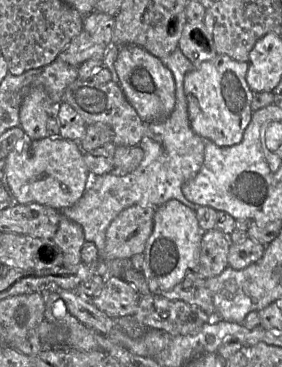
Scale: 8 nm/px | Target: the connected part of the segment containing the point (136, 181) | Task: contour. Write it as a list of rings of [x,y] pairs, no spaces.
[[[178,47],[166,57],[159,59],[173,74],[176,102],[167,118],[148,123],[146,133],[138,144],[144,153],[141,163],[134,171],[124,175],[112,172],[92,175],[81,199],[75,205],[60,211],[62,215],[82,226],[85,240],[94,243],[98,251],[103,251],[105,247],[106,230],[110,223],[121,211],[130,206],[158,207],[169,200],[177,200],[194,211],[199,207],[182,193],[183,184],[200,170],[205,145],[209,141],[192,130],[188,119],[184,78],[194,67]]]

